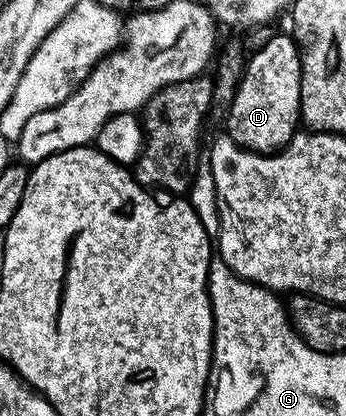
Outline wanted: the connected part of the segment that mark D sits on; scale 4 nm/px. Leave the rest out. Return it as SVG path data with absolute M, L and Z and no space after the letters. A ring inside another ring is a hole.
M284 33L266 40L250 55L244 69L244 78L240 80L240 88L227 111L226 135L238 146L261 153L275 153L288 146L301 122L300 49L291 34Z

